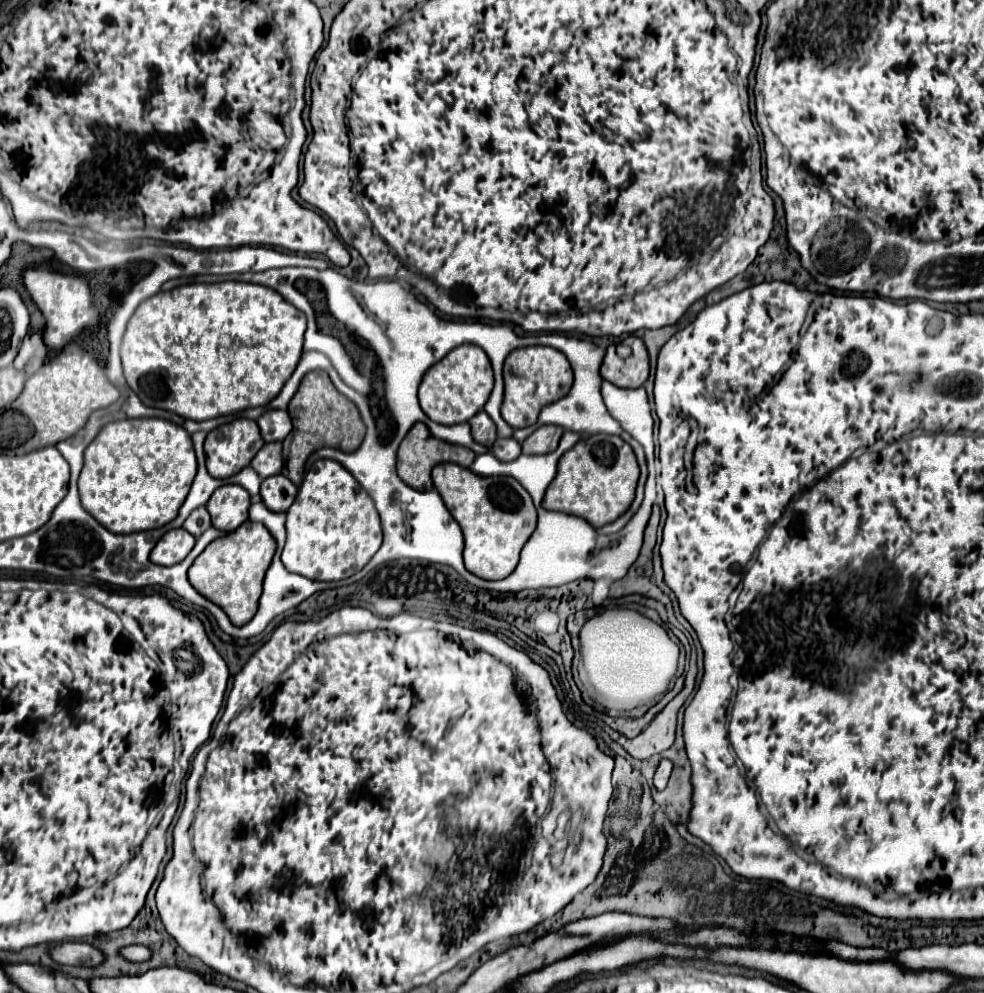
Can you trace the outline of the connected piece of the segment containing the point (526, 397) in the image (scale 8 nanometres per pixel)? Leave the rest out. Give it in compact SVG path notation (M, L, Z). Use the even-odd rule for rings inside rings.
M529 346L519 348L507 356L503 366L503 380L505 398L501 404L501 416L511 428L525 428L537 422L543 406L557 402L569 392L573 384L573 372L563 352L549 346Z

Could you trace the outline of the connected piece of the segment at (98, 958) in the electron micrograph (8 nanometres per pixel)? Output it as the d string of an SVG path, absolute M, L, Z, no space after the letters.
M61 942L59 946L49 950L49 956L57 964L71 964L71 966L97 966L103 962L103 952L81 942Z

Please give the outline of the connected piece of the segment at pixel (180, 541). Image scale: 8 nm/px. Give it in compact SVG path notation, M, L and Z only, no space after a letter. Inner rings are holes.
M183 528L169 530L155 544L149 560L159 566L173 566L173 564L179 564L181 560L185 560L185 556L191 552L193 546L195 546L195 538L187 530L183 530Z

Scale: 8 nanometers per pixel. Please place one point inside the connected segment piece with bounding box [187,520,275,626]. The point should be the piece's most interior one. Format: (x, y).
(230, 571)

